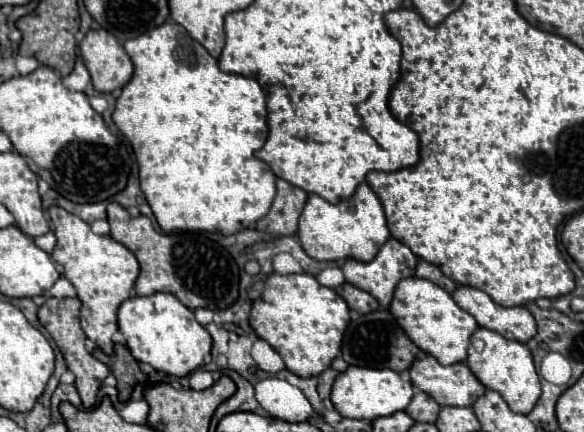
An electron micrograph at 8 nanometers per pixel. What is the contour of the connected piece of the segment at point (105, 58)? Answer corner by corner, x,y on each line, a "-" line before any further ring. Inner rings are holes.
105,29
89,31
79,45
85,67
91,73
93,87
99,93
111,93
129,83
133,63
123,45

